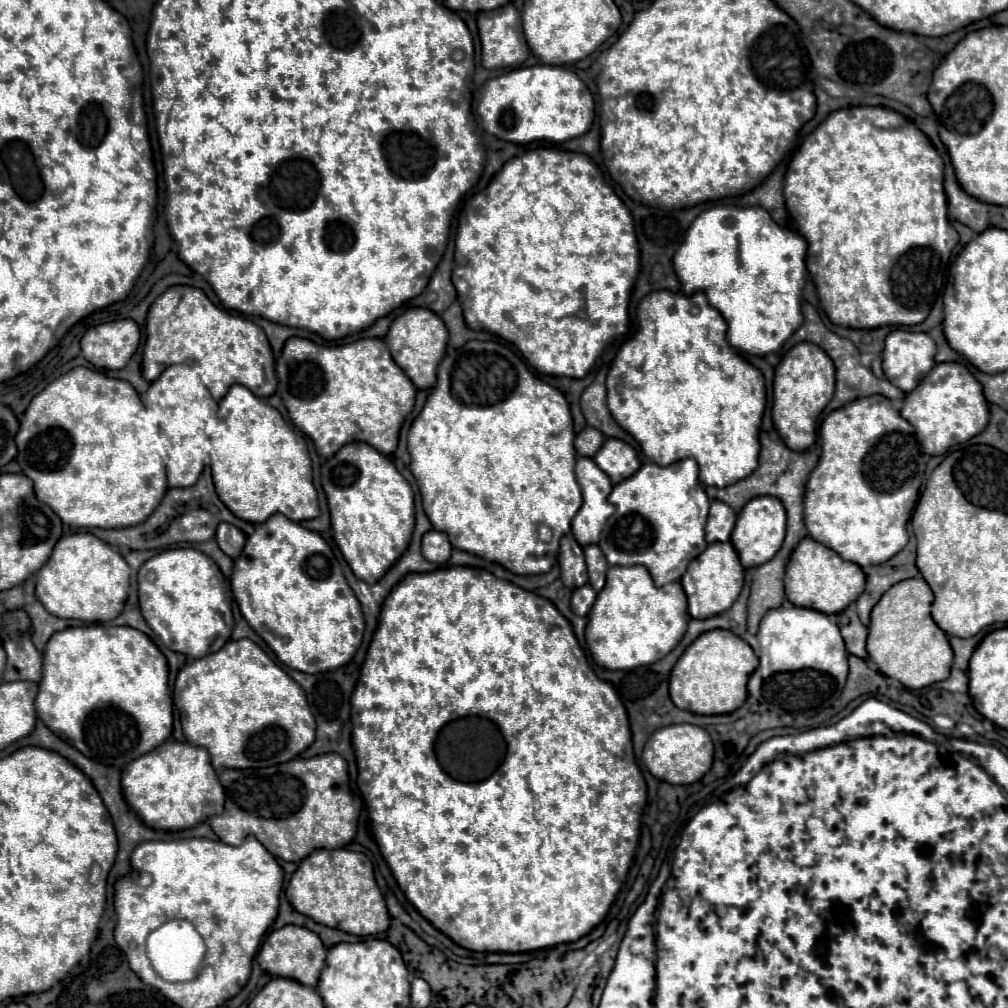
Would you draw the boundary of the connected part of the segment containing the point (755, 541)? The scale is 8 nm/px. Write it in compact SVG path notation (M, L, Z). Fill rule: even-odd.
M758 496L758 498L752 498L738 514L738 520L732 532L732 544L740 556L742 566L752 568L772 560L772 556L778 552L784 540L784 534L786 534L786 510L782 502L774 496Z

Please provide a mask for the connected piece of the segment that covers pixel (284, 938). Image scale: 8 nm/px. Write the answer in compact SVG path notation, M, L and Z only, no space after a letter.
M294 924L272 930L258 952L258 964L262 970L266 970L272 976L284 976L284 978L298 980L300 984L310 986L310 988L314 988L318 982L320 970L324 966L324 958L326 958L326 948L322 940L308 928L294 926Z

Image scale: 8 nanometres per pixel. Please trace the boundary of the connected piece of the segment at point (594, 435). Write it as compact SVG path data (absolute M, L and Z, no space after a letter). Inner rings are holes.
M584 428L578 436L576 436L576 440L574 440L574 448L576 448L576 452L580 454L580 456L588 456L588 458L592 458L596 452L598 452L598 448L602 446L602 442L604 442L604 436L602 436L602 432L598 432L596 428Z

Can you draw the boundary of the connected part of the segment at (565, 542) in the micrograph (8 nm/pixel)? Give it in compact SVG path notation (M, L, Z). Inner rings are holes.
M571 534L561 539L558 564L562 570L562 582L567 588L575 589L587 583L583 549Z

